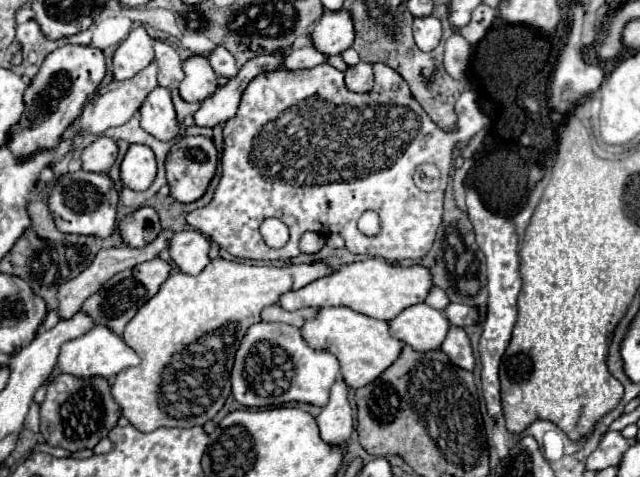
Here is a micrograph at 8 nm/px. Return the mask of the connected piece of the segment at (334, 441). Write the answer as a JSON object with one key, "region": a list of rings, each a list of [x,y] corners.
{"region":[[[337,379],[337,383],[333,385],[329,403],[321,409],[321,415],[317,417],[317,427],[321,439],[327,445],[345,447],[349,443],[353,431],[353,413],[347,399],[347,385],[343,379]]]}

